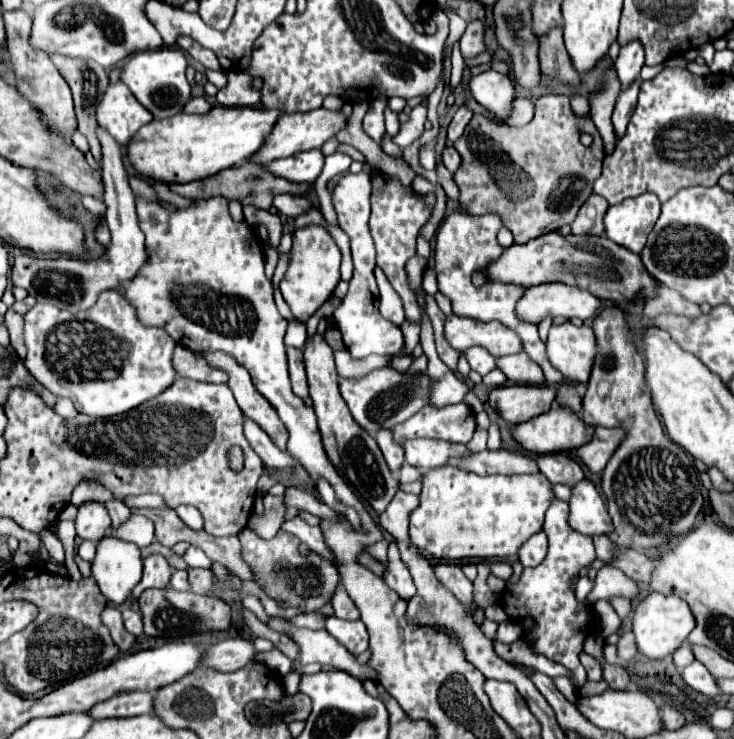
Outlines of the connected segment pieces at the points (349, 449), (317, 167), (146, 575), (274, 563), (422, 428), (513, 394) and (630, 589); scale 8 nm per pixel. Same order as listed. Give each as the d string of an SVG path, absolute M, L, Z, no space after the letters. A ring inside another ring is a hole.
M317 333L313 339L307 341L303 355L305 355L305 371L307 371L307 381L309 381L309 395L313 399L313 409L319 421L319 431L323 437L323 447L325 447L327 457L331 459L335 469L341 471L341 475L349 481L355 493L363 501L367 501L377 513L383 513L389 501L393 499L399 487L399 481L389 471L375 439L367 431L363 431L355 423L355 419L351 419L351 413L347 411L347 403L343 403L343 397L339 395L339 387L337 387L333 349ZM333 441L335 441L337 451L333 451Z
M311 149L311 151L295 153L291 157L275 159L267 165L267 171L287 181L315 183L315 179L321 175L323 163L325 163L325 155L319 149Z
M149 555L143 559L143 579L141 583L133 589L133 599L137 599L145 589L157 587L163 589L169 585L171 577L171 567L163 555Z
M243 529L237 537L241 541L243 561L251 565L259 583L265 587L265 593L269 597L273 597L275 601L281 601L283 607L301 605L309 613L309 611L323 607L331 599L331 595L339 583L337 567L333 563L325 561L323 557L319 557L317 553L311 553L309 557L301 557L297 551L297 547L299 547L297 537L275 535L271 541L263 541L257 535L253 535L251 529Z
M449 405L443 409L423 407L411 419L397 425L393 435L395 441L413 439L413 437L429 437L429 439L445 439L451 443L467 443L475 433L475 413L465 405Z
M501 385L489 393L489 405L509 423L525 423L551 409L557 389L551 385Z
M601 569L601 573L597 573L593 591L587 597L587 605L593 605L597 599L607 599L609 595L621 595L621 597L629 597L633 599L637 593L637 585L633 579L629 579L623 571L619 569Z

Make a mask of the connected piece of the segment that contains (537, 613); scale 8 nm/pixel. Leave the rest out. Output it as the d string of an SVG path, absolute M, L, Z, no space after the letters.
M553 499L543 525L543 531L549 537L549 553L545 561L537 567L523 569L519 583L513 587L505 587L499 601L513 619L531 617L535 621L535 627L525 637L527 643L531 643L531 647L543 653L547 659L565 665L573 673L575 685L583 687L583 683L587 681L587 673L579 663L579 653L583 651L583 639L587 635L591 615L587 613L587 605L581 605L575 599L575 593L569 589L569 579L577 575L581 567L589 565L595 559L595 549L591 537L579 535L575 529L569 527L567 511L569 505L565 501Z

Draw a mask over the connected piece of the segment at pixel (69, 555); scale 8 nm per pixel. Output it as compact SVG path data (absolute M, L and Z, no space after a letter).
M59 521L59 523L57 523L55 535L61 539L61 543L63 543L63 547L65 547L65 563L68 573L77 573L78 566L74 561L74 555L77 554L77 549L75 547L77 533L75 533L73 521Z

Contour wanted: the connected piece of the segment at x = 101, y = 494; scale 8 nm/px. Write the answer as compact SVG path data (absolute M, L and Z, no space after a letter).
M83 481L75 491L73 491L73 497L71 497L71 503L75 507L83 505L83 503L89 503L89 501L97 501L97 503L105 503L113 497L111 491L107 491L105 487L97 485L97 483L91 483L91 481Z

